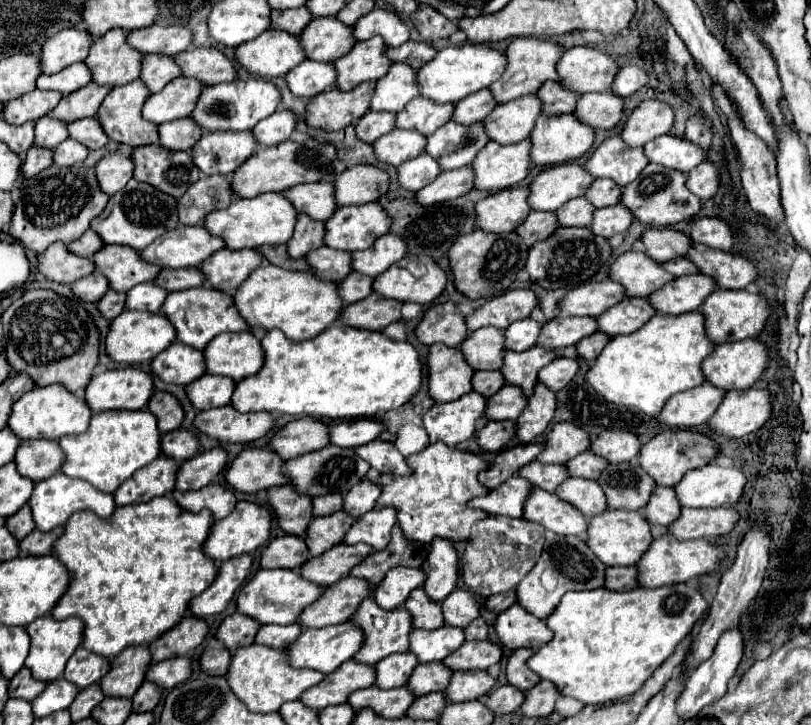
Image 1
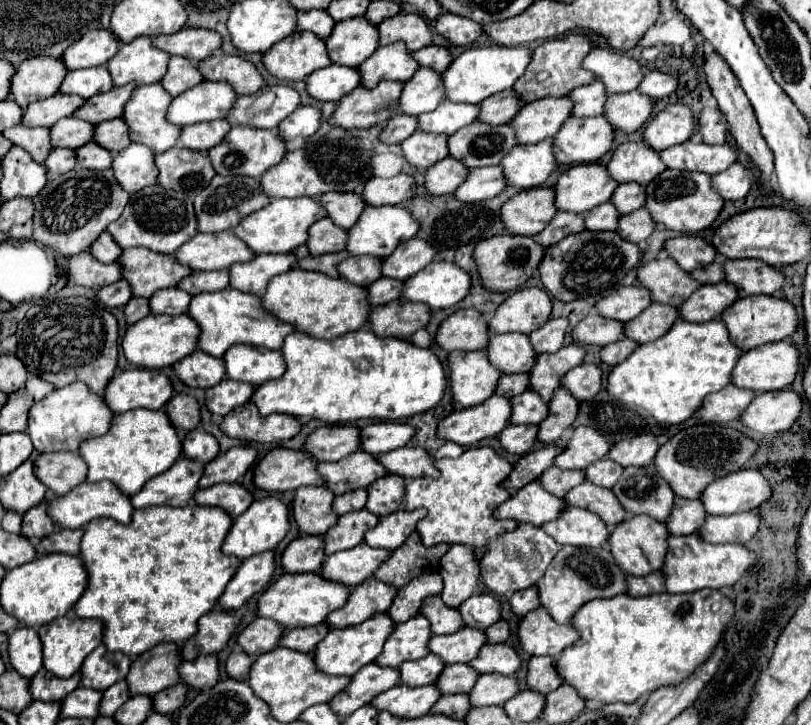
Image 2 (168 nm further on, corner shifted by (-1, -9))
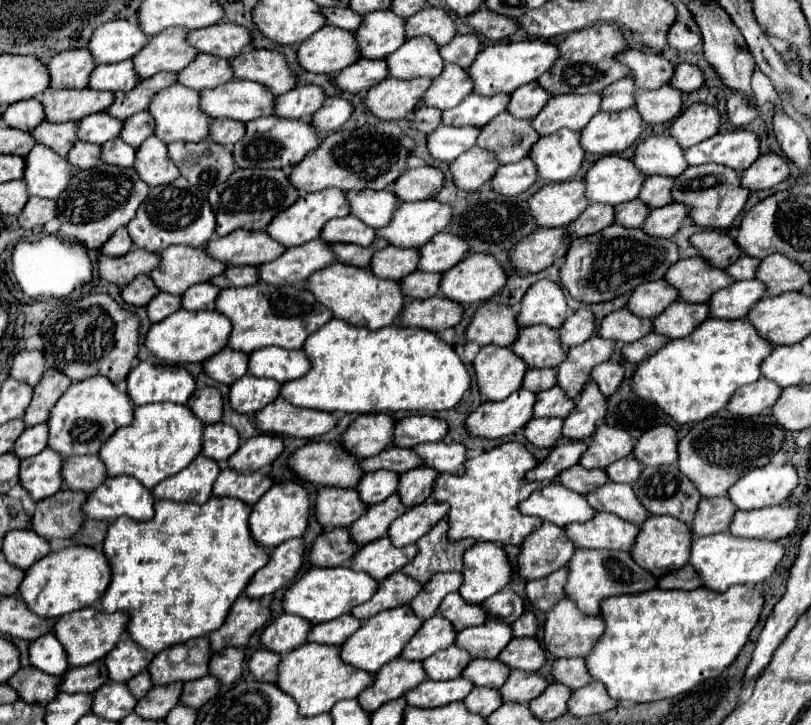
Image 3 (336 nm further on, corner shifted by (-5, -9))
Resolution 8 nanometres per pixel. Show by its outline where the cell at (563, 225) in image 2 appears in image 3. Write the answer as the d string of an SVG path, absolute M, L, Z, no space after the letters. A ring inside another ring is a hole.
M589 204L589 208L567 226L567 232L571 232L571 236L595 234L613 224L613 212L615 208L611 204Z

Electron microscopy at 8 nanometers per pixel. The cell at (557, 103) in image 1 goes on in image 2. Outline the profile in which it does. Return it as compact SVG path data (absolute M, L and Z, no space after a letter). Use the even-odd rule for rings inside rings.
M595 80L593 84L571 92L571 98L575 100L575 116L599 116L603 114L607 90L601 80Z

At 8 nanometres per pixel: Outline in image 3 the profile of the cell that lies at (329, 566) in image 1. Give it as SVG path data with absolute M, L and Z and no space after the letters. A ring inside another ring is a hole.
M387 536L369 542L365 546L361 546L355 556L351 558L351 570L355 572L367 572L371 578L375 578L377 582L385 580L389 574L401 570L407 560L411 560L415 556L415 544L405 546L405 548L395 548Z

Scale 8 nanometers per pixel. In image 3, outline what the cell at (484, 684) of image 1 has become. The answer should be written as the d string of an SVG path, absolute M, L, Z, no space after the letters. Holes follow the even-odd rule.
M511 670L503 688L499 688L499 694L503 696L503 702L527 704L529 700L539 696L545 688L547 688L547 680L537 672Z

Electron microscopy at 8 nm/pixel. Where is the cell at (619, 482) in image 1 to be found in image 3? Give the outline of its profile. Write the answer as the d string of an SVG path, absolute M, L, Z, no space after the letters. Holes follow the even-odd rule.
M675 464L671 466L645 466L639 480L633 482L633 492L639 496L641 504L649 510L649 514L669 514L685 524L693 520L697 502L699 502L699 492L695 486L677 470Z

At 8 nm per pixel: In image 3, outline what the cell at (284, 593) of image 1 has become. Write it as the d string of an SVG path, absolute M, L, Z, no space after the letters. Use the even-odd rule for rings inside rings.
M309 568L299 576L283 594L281 606L285 614L295 614L311 624L329 622L351 612L355 606L367 602L377 592L377 580L367 576L365 572L351 572L349 568Z

